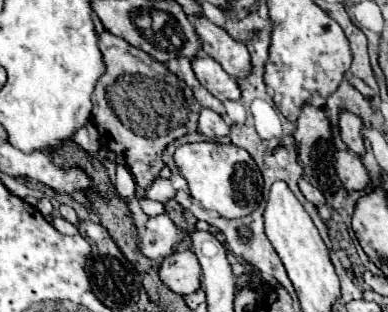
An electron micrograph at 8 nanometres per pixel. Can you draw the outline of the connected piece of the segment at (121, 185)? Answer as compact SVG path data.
M117 164L117 184L115 186L121 198L125 200L131 200L135 196L135 180L125 164Z

